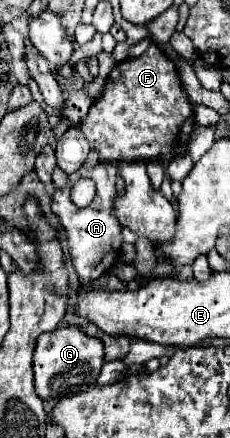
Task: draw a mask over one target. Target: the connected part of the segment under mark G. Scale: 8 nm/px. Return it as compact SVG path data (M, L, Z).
M64 326L52 332L44 332L38 336L36 350L34 350L34 376L36 370L46 370L48 374L40 374L36 380L36 394L44 402L56 404L62 396L72 396L84 392L96 384L100 368L104 364L104 344L98 338L86 336L78 326Z

